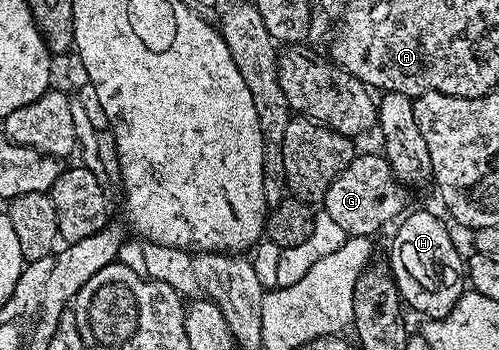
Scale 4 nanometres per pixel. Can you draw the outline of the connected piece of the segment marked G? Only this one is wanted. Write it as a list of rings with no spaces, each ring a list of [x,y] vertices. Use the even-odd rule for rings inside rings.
[[[360,151],[354,156],[349,166],[333,178],[321,201],[322,211],[329,213],[348,236],[374,237],[374,232],[381,231],[395,215],[398,217],[408,207],[408,189],[397,179],[386,156],[375,152]]]

